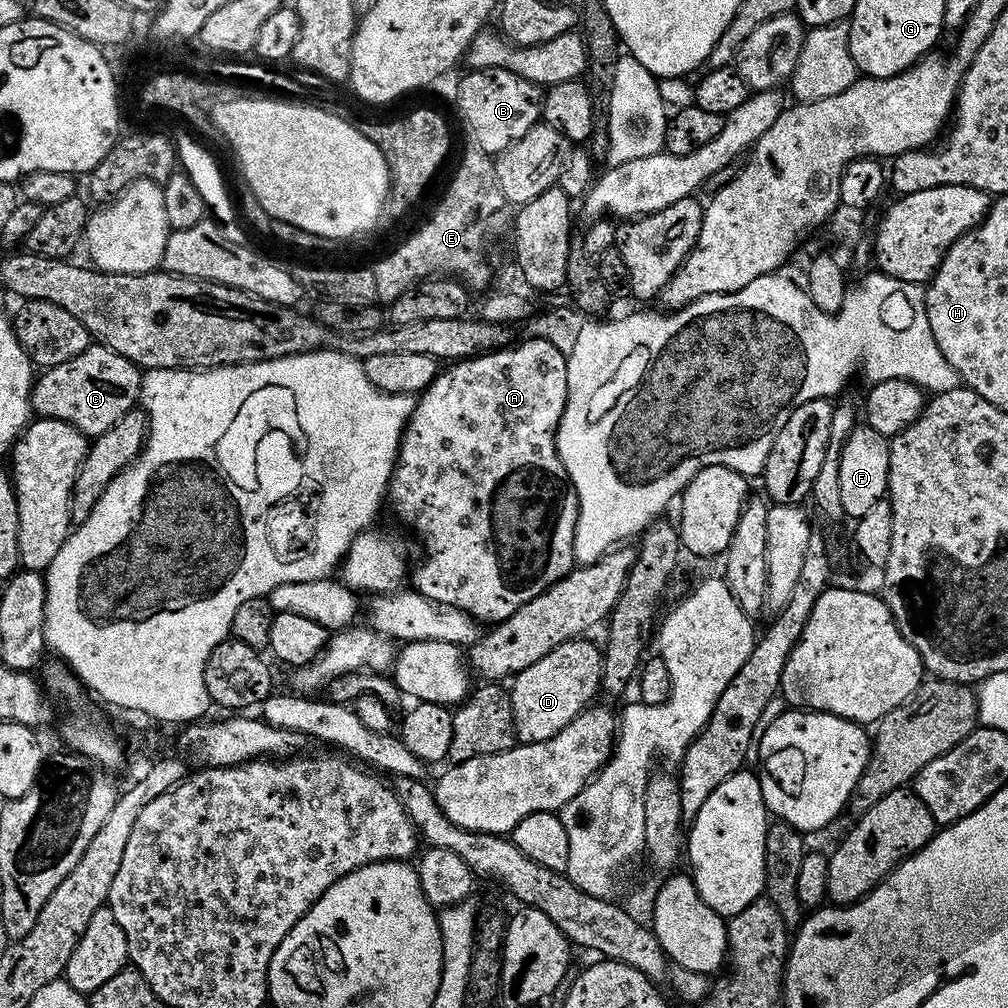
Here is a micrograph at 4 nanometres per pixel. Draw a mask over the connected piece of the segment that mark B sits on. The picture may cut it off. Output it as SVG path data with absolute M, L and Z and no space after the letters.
M473 68L465 73L456 84L456 112L475 147L489 154L499 154L506 146L518 142L530 126L541 123L541 85L518 78L518 74L505 68Z

